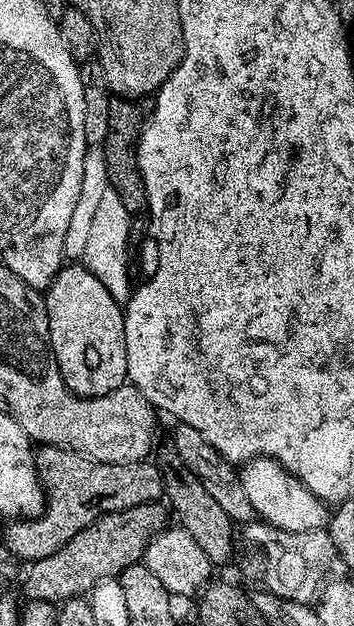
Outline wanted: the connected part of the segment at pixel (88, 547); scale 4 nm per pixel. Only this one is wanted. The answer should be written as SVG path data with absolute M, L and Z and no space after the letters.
M160 501L139 504L119 512L102 514L99 520L87 524L59 552L32 563L25 574L25 598L62 603L66 598L84 595L96 582L108 578L120 579L128 566L136 566L145 557L147 544L166 529L167 510Z

